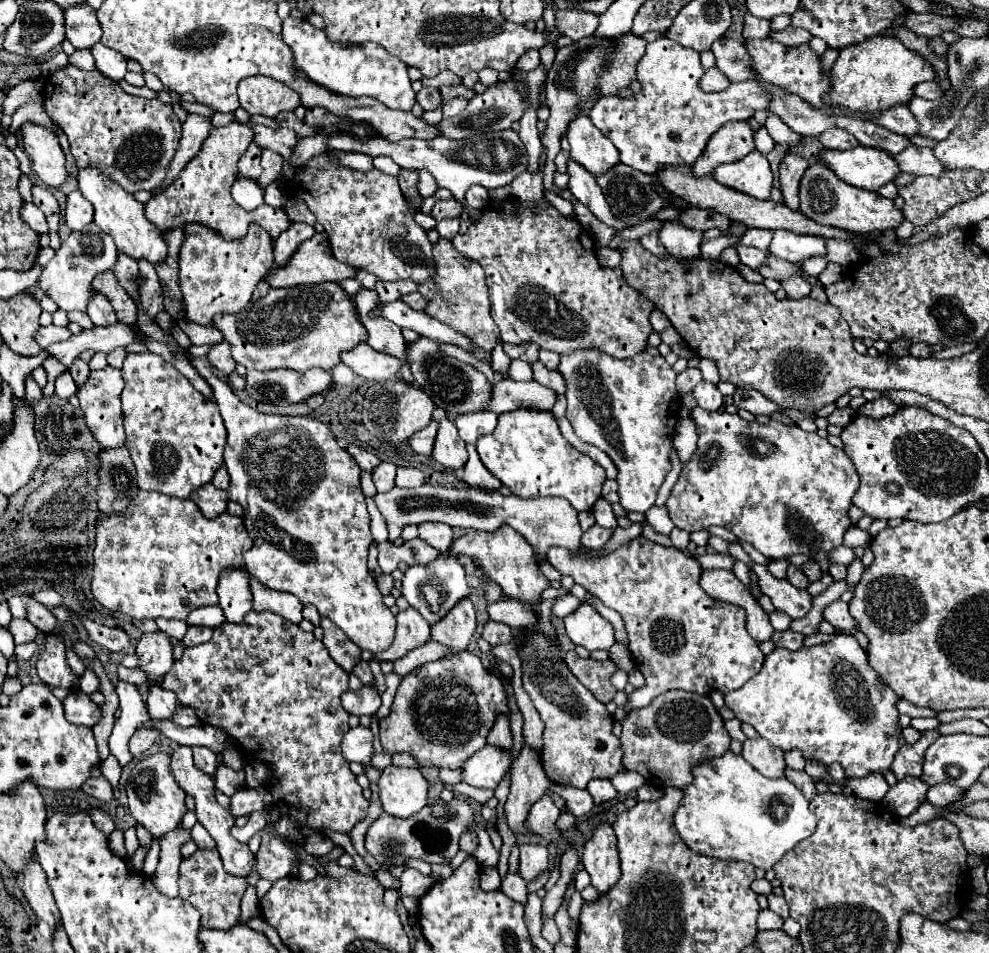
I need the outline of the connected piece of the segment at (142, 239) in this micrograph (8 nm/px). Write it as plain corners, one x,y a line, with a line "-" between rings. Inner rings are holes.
91,167
79,169
77,181
79,181
79,191
83,193
83,197
89,199
95,207
95,223
115,239
115,245
119,251
123,251
135,259
145,257
153,265
167,255
167,245
163,241
163,233
155,231
155,225
151,225
151,221
145,219
145,205
141,201
137,201
133,197
133,193
127,193
123,187
115,185
115,181
111,181
109,177
99,173
99,169
91,169

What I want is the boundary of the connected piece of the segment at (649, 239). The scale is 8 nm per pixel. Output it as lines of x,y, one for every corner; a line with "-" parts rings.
649,233
647,237
643,237
643,239
641,239
641,245
643,245
647,251
655,253
657,257
665,257
665,255
667,255
667,249
663,249
657,233

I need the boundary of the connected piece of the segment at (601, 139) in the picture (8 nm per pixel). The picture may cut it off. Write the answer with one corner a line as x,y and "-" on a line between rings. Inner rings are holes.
577,117
571,121
565,135
571,145
571,157
581,163
593,177
619,163
619,153
613,141
595,129
589,117

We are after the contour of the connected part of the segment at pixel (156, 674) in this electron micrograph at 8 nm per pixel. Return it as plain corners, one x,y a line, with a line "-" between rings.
163,631
145,633
137,643
137,655
141,655
139,667
147,671
149,685
155,685
173,667
173,645
171,637

